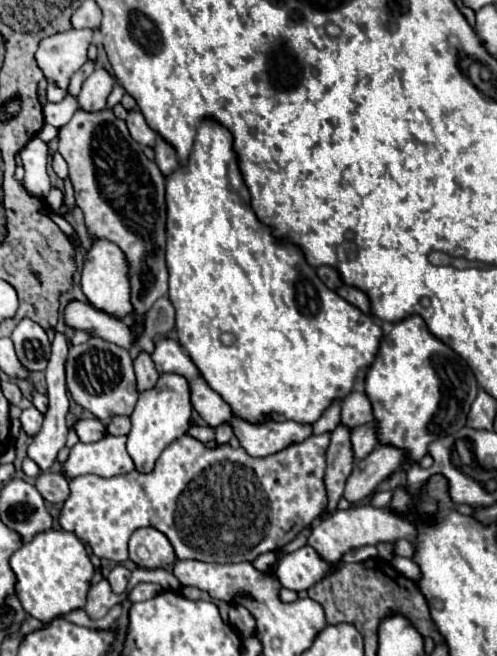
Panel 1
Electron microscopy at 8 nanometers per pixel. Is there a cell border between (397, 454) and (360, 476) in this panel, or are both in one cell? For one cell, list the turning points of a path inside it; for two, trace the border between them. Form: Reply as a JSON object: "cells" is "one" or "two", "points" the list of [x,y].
{"cells":"one","points":[[362,482]]}

